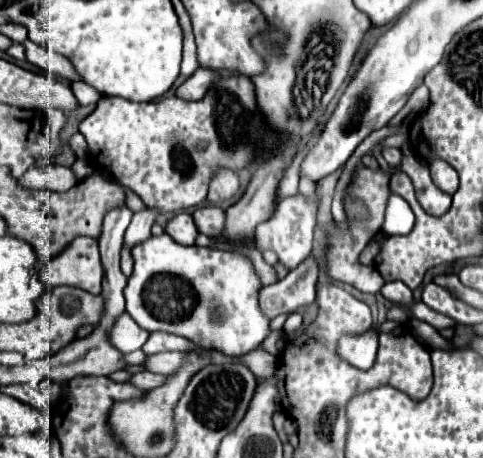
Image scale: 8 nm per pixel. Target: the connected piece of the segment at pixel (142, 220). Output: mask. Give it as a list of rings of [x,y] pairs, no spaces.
[[[148,208],[134,214],[134,218],[132,218],[132,222],[130,222],[128,230],[126,230],[126,236],[124,236],[124,246],[128,250],[132,250],[138,242],[144,242],[144,240],[148,240],[152,236],[150,228],[152,228],[156,216],[158,216],[156,210],[148,210]]]

